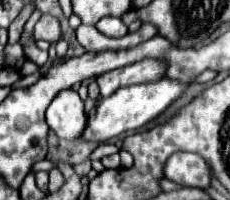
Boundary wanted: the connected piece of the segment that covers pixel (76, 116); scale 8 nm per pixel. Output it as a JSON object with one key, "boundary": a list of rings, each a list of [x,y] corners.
{"boundary":[[[61,91],[47,107],[47,125],[59,139],[75,141],[83,135],[87,127],[87,117],[83,113],[83,101],[77,91]]]}

